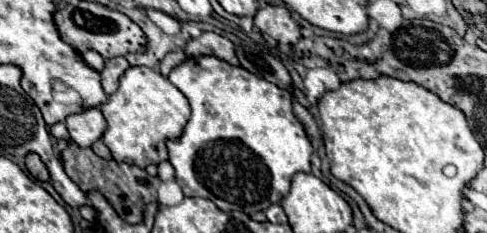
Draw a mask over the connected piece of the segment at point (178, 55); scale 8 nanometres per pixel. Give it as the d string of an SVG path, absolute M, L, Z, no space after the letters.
M173 50L173 52L169 52L169 54L161 60L161 74L167 76L167 74L169 74L177 64L181 64L185 58L187 58L187 54L185 54L183 50Z

